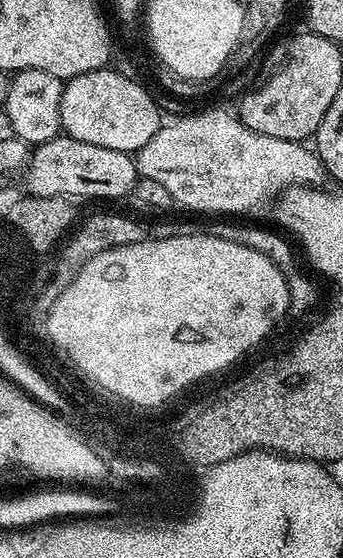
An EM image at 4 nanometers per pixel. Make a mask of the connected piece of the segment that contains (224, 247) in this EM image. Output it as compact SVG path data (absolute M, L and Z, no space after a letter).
M196 233L164 240L145 237L140 243L97 253L53 301L51 332L55 339L107 387L136 403L156 406L188 380L231 362L243 348L255 343L279 314L291 310L291 297L283 271L269 257L219 235Z

